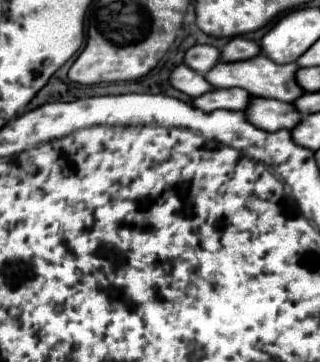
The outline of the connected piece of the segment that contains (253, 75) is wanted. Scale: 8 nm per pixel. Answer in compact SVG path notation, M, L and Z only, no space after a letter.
M258 55L250 61L238 61L238 63L218 63L206 79L216 87L216 89L230 89L230 87L242 87L250 91L256 97L268 97L268 99L278 99L278 101L290 101L294 103L298 97L304 95L304 89L296 81L296 71L298 63L288 63L288 65L278 65L272 59Z

